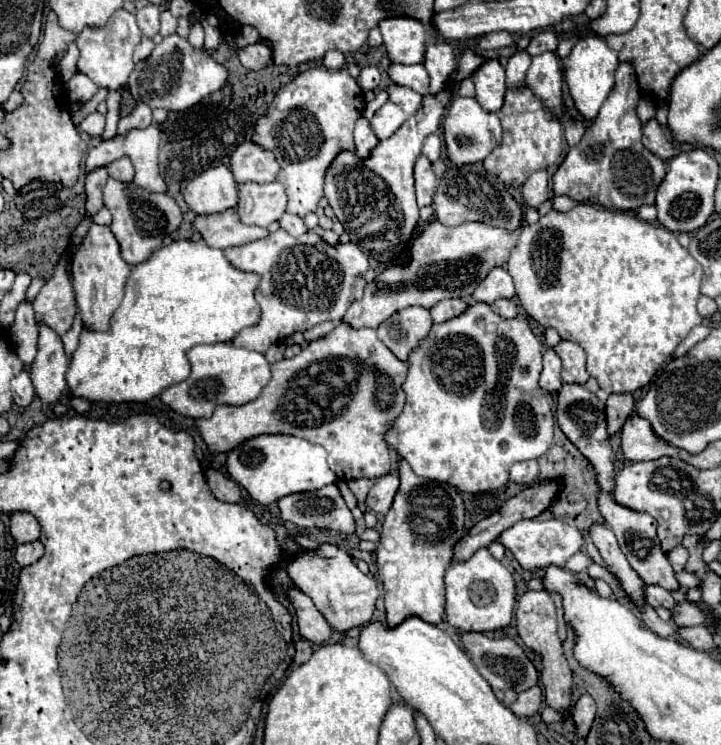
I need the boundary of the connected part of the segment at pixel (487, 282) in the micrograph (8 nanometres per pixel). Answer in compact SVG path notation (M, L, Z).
M504 267L492 269L488 273L488 277L484 281L480 281L476 291L472 293L472 297L476 301L488 303L488 305L492 305L498 299L512 299L514 295L516 295L514 279L510 277L510 273Z

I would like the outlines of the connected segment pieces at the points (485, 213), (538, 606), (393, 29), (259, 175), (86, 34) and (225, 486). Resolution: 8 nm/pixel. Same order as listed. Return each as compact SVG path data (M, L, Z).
M482 163L450 167L438 185L432 207L436 211L436 219L442 225L462 225L466 221L484 221L496 227L506 227L510 231L522 225L522 215L524 215L522 207L512 199L506 185L498 181L496 175L488 173L482 167Z
M526 591L518 599L518 609L516 609L516 627L518 635L524 641L526 647L534 649L542 657L542 673L540 679L544 683L544 697L546 703L564 713L562 721L570 717L570 689L572 689L572 671L566 663L564 651L562 651L562 641L558 637L558 621L556 621L556 607L552 597L546 591Z
M410 17L384 19L378 25L390 63L414 65L424 61L426 27Z
M244 141L230 157L230 169L238 183L270 183L276 181L280 165L272 151L256 145L254 141Z
M118 9L104 27L86 27L76 37L76 45L80 49L78 71L88 75L98 87L106 87L110 91L122 89L128 83L128 75L134 69L134 49L142 39L142 31L136 25L136 17L126 9Z
M210 467L206 469L206 481L212 495L224 503L240 503L240 487L226 473Z

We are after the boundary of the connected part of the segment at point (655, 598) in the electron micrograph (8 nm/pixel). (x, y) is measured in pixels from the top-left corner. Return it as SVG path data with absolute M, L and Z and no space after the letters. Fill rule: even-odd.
M644 585L644 597L652 607L660 607L662 605L666 609L672 609L676 605L676 601L672 599L670 591L662 589L660 585Z

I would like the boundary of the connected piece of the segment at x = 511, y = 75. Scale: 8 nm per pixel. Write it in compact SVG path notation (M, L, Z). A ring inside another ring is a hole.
M518 51L506 65L506 81L510 87L522 87L526 79L526 71L530 67L530 55L526 51Z

